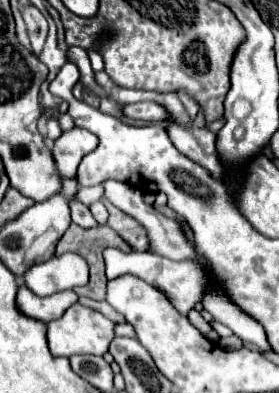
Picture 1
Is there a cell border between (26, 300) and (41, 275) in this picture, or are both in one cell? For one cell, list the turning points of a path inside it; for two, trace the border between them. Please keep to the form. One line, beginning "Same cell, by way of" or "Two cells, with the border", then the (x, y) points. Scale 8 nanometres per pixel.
Two cells, with the border (21, 281), (34, 294), (41, 297), (74, 289)

